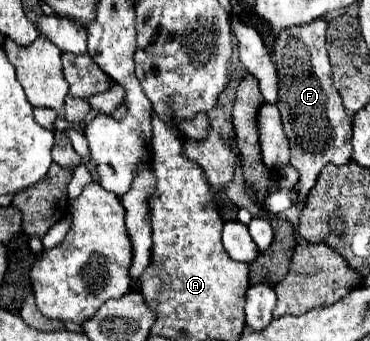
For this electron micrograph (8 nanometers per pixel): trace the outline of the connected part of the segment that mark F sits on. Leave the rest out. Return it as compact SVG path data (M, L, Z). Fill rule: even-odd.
M315 19L307 25L283 29L275 41L275 65L279 73L279 111L283 129L291 143L291 165L301 173L299 199L305 201L321 169L329 163L345 165L351 159L351 117L333 87L331 67L325 45L327 19Z

